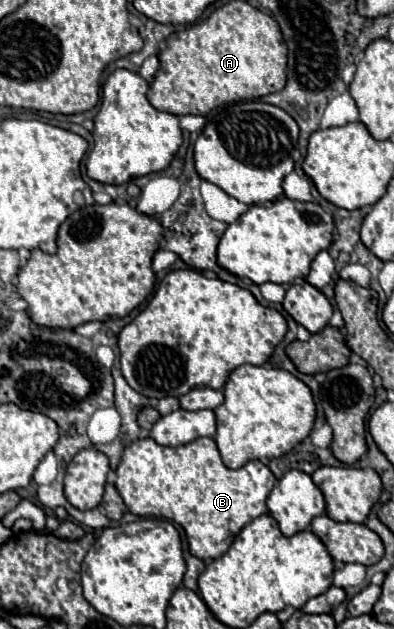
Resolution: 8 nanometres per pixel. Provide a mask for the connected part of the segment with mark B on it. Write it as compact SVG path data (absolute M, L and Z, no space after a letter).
M152 438L134 440L130 446L124 448L116 474L116 490L120 492L126 508L136 516L164 518L180 524L186 532L190 554L204 562L222 556L246 524L268 512L266 498L276 484L276 478L270 472L270 468L258 460L252 460L238 470L226 468L220 460L218 448L212 438L196 438L190 444L176 448L160 446Z

